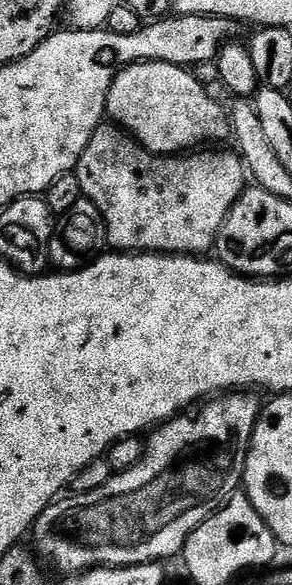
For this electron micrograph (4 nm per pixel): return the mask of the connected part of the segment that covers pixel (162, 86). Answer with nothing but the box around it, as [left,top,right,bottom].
[107,63,230,155]

